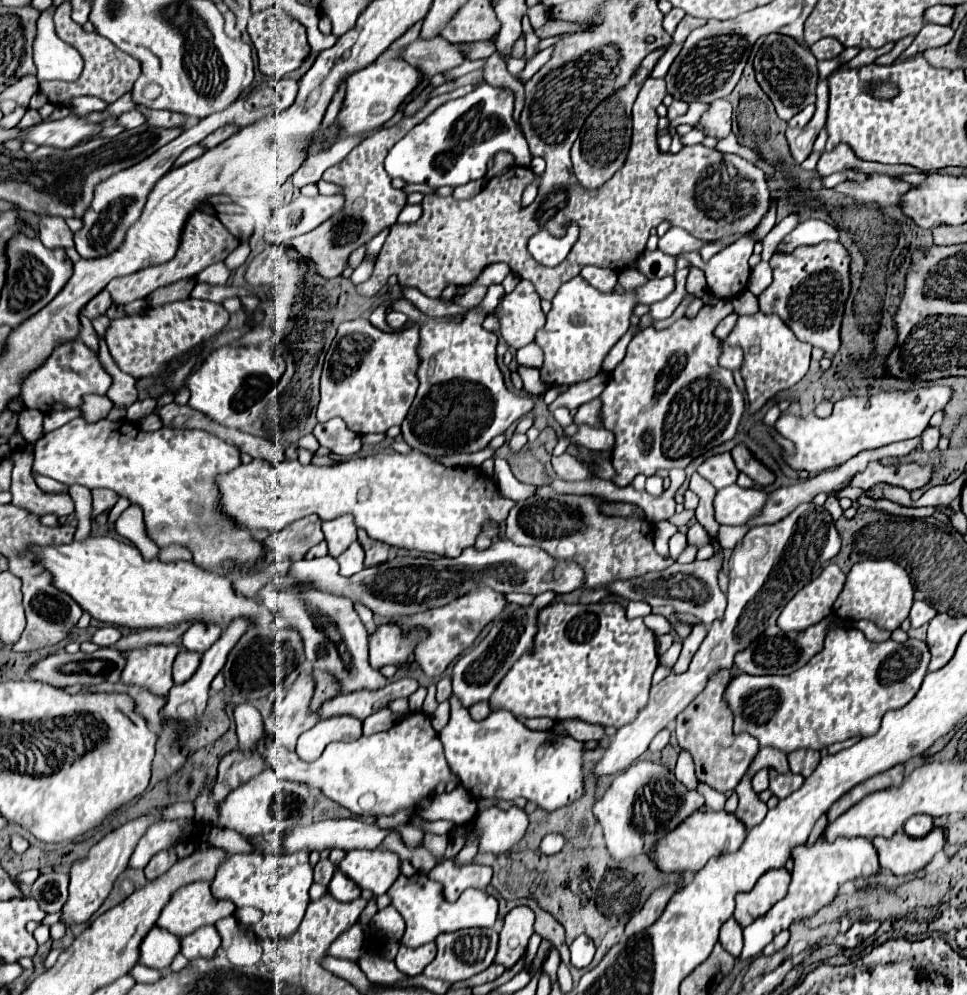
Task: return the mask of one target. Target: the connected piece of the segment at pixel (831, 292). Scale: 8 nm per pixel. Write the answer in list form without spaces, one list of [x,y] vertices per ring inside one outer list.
[[[822,242],[816,246],[798,246],[794,252],[774,252],[770,258],[774,282],[758,296],[764,314],[778,314],[792,332],[828,354],[836,354],[844,304],[850,294],[850,252],[842,242]]]

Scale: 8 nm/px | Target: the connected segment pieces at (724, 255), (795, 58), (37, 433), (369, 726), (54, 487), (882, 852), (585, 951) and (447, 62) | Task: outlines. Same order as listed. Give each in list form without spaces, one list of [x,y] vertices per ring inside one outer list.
[[[772,203],[769,211],[764,215],[762,221],[755,230],[745,233],[744,236],[740,236],[736,242],[732,242],[730,246],[726,246],[724,250],[720,250],[716,256],[712,256],[712,260],[710,260],[708,264],[706,264],[706,262],[702,262],[702,258],[700,258],[700,253],[698,251],[681,253],[674,258],[677,260],[677,258],[682,256],[687,260],[690,260],[690,262],[692,262],[692,266],[702,268],[702,270],[704,270],[704,274],[706,274],[706,280],[708,280],[708,288],[710,288],[714,294],[718,294],[720,298],[724,298],[724,300],[732,300],[734,296],[738,296],[740,292],[744,292],[744,290],[746,290],[746,282],[748,282],[748,276],[750,276],[748,258],[750,258],[750,254],[752,254],[752,248],[754,248],[754,244],[756,244],[756,239],[764,238],[764,236],[766,236],[766,234],[768,234],[775,225],[766,224],[766,222],[775,221],[776,203]]]
[[[784,34],[766,36],[760,50],[756,52],[754,70],[756,70],[758,84],[770,96],[770,100],[782,120],[788,122],[804,106],[816,102],[816,86],[820,80],[818,60],[810,52],[810,48],[804,48],[798,40],[784,36]]]
[[[25,408],[19,413],[18,429],[26,443],[35,444],[42,436],[44,414],[39,410]]]
[[[390,708],[378,710],[378,712],[374,712],[372,716],[368,716],[368,718],[362,722],[362,724],[364,724],[362,734],[364,734],[364,736],[370,736],[370,734],[376,734],[376,732],[388,730],[388,728],[392,728],[392,726],[396,724],[396,720],[398,720],[398,716],[394,716],[394,714],[390,712]]]
[[[38,476],[38,486],[50,494],[54,492],[66,492],[68,486],[62,486],[62,482],[54,482],[52,478],[46,478],[46,476]]]
[[[934,826],[926,838],[910,838],[904,830],[898,830],[892,838],[878,836],[872,842],[878,850],[880,866],[902,876],[922,870],[938,852],[944,850],[946,828]]]
[[[580,936],[570,944],[570,954],[572,954],[572,966],[576,968],[586,968],[592,958],[594,958],[596,946],[588,936]]]
[[[442,36],[430,40],[416,40],[404,50],[404,60],[412,64],[428,82],[432,76],[466,62],[468,58],[462,48],[462,42],[446,42],[446,38]]]

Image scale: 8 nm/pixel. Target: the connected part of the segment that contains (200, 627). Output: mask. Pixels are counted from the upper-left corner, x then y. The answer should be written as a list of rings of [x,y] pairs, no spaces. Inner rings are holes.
[[[194,624],[194,626],[190,626],[184,632],[182,642],[184,642],[184,646],[188,650],[204,654],[220,636],[222,636],[222,628],[220,626],[214,626],[214,624]]]

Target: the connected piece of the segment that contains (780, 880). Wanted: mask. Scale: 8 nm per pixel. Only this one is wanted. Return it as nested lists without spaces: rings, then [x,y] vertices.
[[[786,868],[768,870],[766,874],[762,874],[762,878],[758,878],[754,890],[736,896],[734,918],[742,926],[748,926],[758,916],[766,914],[778,900],[782,900],[784,894],[788,892],[788,886],[790,886],[790,872]]]

